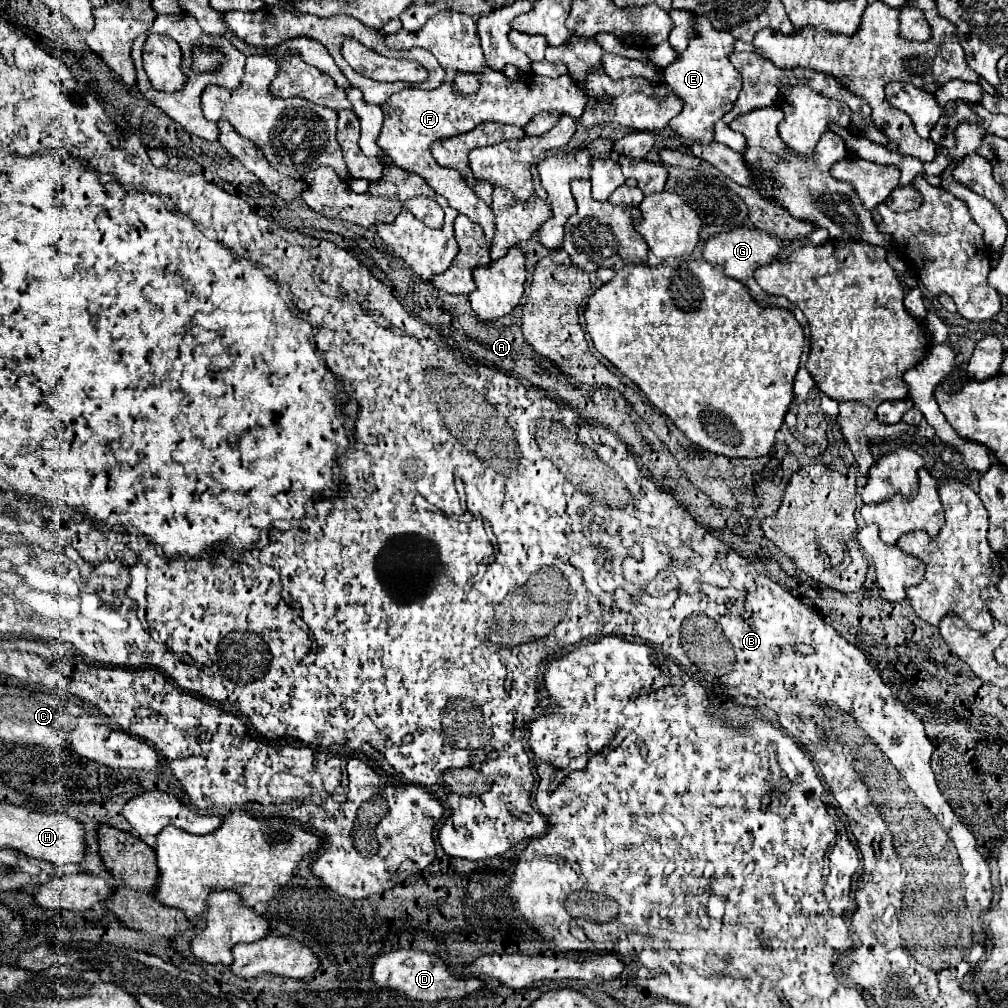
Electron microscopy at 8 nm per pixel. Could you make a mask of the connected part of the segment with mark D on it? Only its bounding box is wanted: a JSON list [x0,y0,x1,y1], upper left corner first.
[372,950,482,1002]

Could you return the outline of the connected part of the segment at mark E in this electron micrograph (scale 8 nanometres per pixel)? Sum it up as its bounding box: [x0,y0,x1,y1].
[664,16,742,146]

